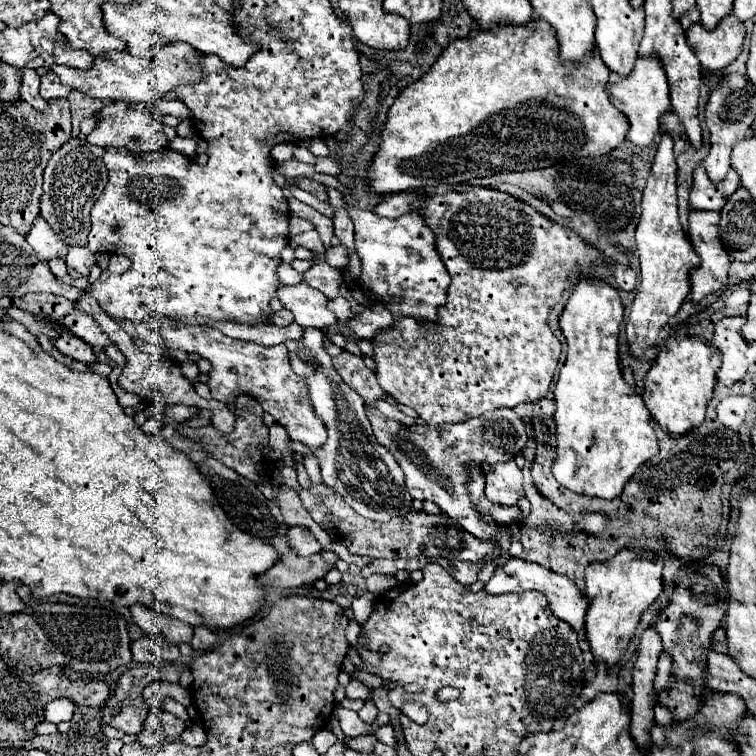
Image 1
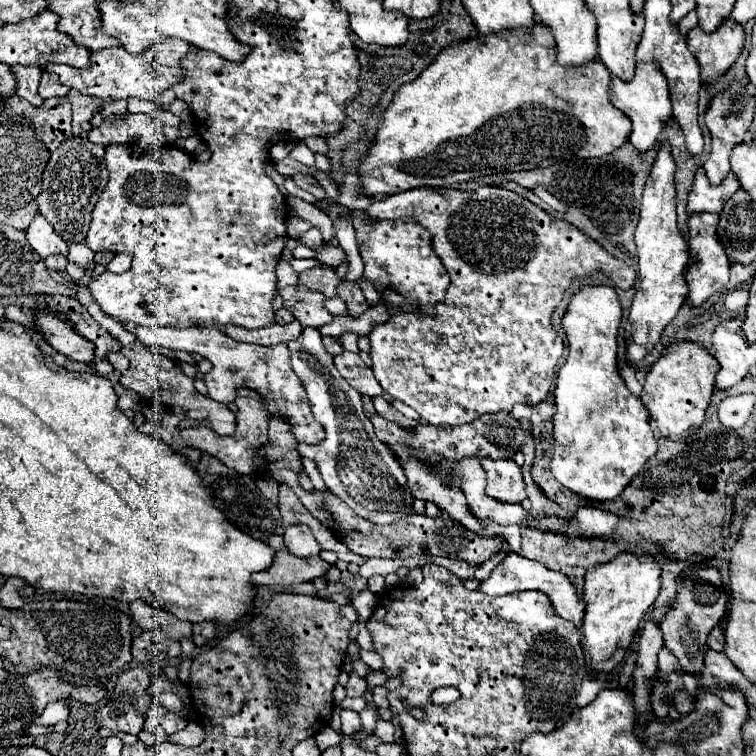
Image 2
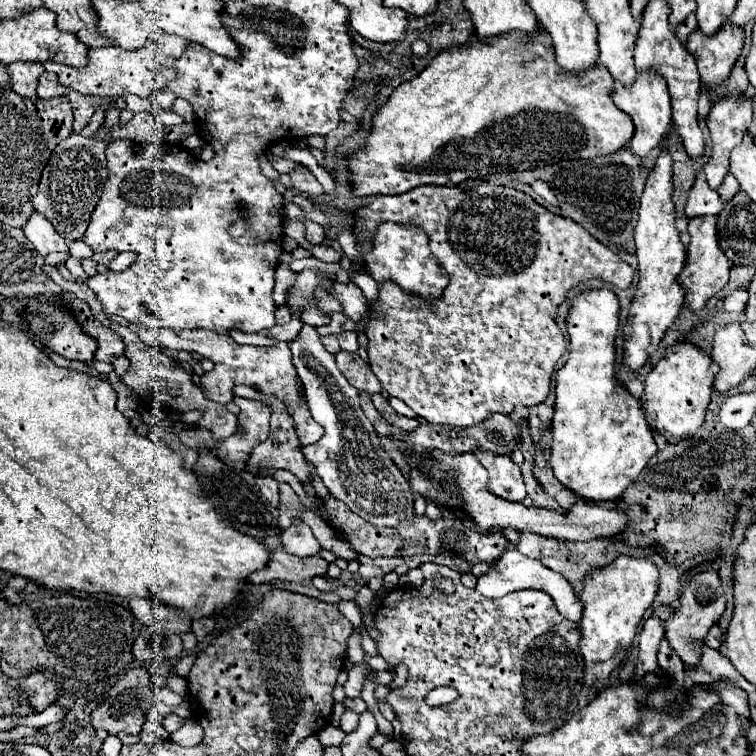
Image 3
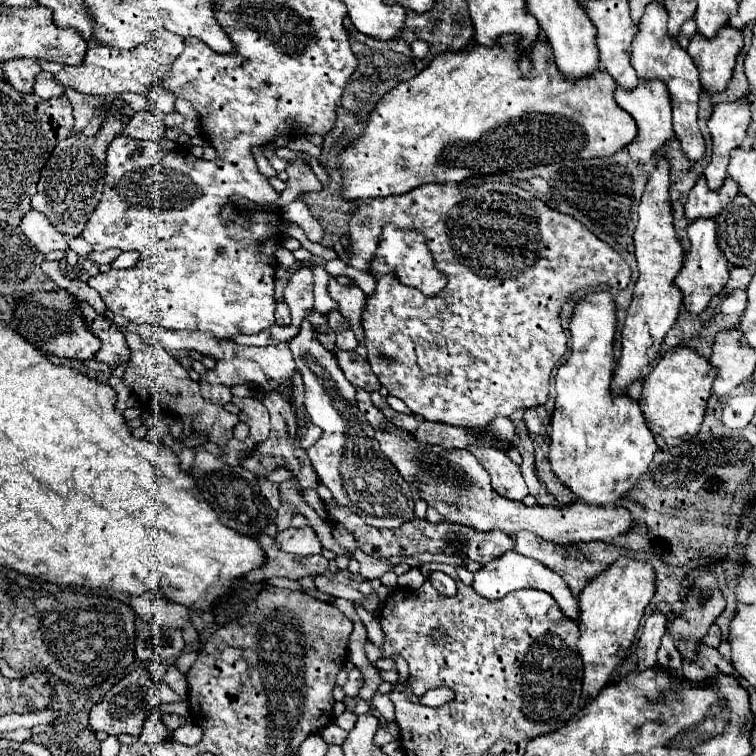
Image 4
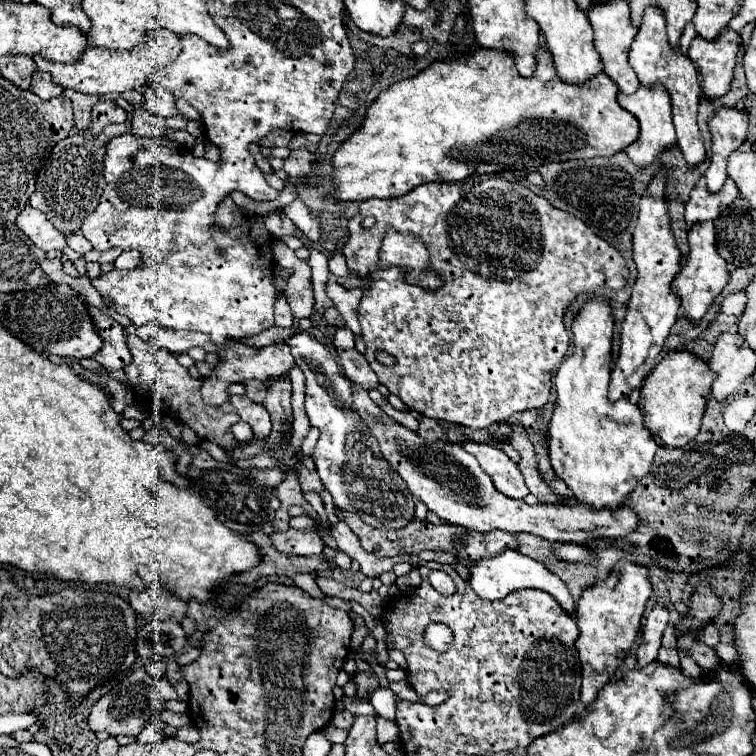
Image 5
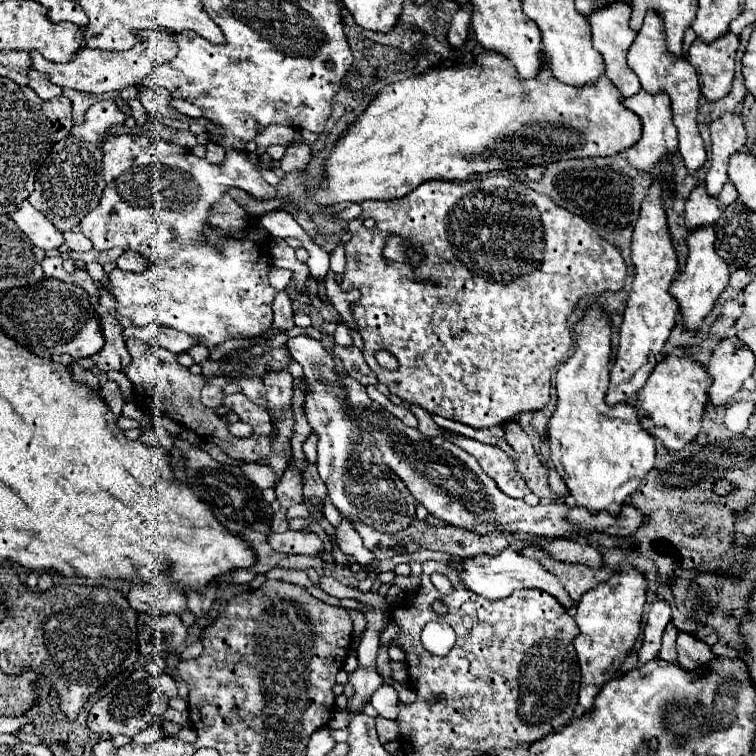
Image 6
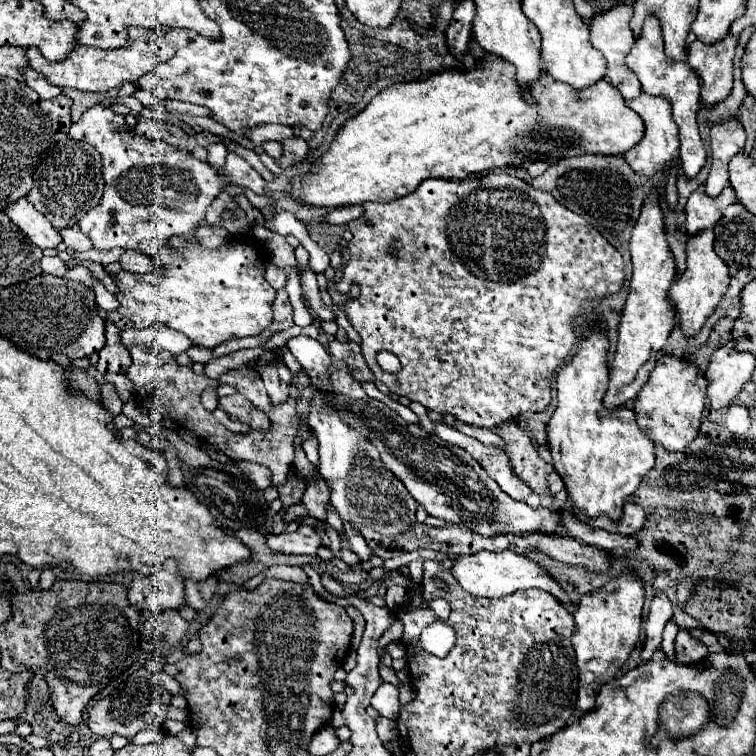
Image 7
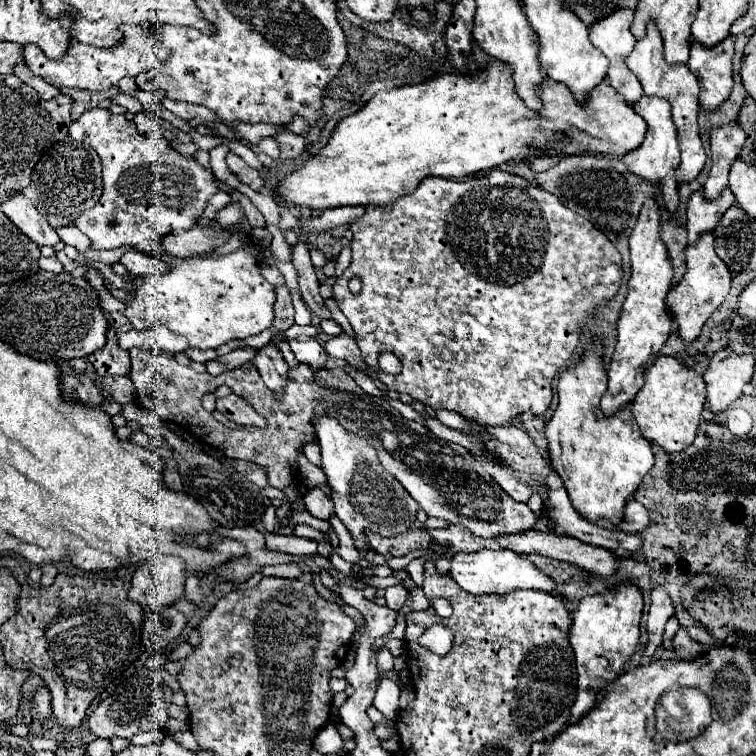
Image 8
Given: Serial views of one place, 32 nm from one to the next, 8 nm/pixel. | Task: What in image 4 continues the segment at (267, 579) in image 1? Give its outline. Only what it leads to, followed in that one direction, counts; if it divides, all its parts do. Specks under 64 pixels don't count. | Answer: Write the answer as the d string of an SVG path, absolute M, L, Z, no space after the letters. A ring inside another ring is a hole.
M260 534L256 540L264 548L266 562L260 566L260 570L256 568L256 570L244 574L244 578L238 578L240 582L252 584L252 582L262 582L272 576L286 576L286 578L298 580L302 576L314 576L314 574L322 574L328 570L328 560L322 554L300 558L300 556L292 556L292 554L278 550L270 536Z

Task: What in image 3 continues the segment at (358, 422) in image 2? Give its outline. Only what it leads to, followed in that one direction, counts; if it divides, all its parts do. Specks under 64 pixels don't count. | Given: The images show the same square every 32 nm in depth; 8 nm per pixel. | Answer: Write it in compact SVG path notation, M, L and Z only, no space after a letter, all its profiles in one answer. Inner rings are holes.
M304 324L300 334L288 346L306 392L306 404L310 404L310 414L316 424L324 428L324 436L316 444L302 448L324 486L336 500L342 500L358 516L388 516L388 520L398 516L398 524L412 516L414 494L408 480L382 450L374 426L368 424L368 418L360 410L358 390L352 388L336 368L334 356L322 346L316 328Z

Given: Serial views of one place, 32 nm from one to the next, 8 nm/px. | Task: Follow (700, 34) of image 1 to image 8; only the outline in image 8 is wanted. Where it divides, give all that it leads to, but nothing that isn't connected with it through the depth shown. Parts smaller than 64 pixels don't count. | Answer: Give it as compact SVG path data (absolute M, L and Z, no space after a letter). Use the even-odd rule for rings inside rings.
M726 38L720 44L706 48L700 42L692 42L688 68L700 82L700 106L706 112L716 112L732 92L732 56L734 38Z

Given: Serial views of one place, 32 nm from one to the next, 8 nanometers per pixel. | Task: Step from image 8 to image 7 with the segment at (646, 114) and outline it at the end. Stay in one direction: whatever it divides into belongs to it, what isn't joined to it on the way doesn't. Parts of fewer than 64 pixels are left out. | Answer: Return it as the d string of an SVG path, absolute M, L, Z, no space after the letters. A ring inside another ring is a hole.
M642 94L636 100L630 100L626 104L644 120L646 132L644 132L644 140L640 144L636 144L636 148L632 148L624 154L624 160L630 164L630 168L636 174L642 174L648 178L666 178L664 198L666 198L668 206L674 208L678 202L678 192L676 192L676 170L672 166L680 164L680 152L678 152L680 144L678 144L678 128L670 114L670 104L668 104L668 100L664 100L660 96L648 96L648 94Z

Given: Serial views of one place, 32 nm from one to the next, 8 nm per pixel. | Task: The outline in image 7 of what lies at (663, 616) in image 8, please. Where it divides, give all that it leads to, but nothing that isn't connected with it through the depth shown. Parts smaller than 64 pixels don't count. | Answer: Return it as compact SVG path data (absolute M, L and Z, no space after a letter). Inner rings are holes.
M658 590L652 598L650 612L646 618L646 644L642 650L644 660L650 660L652 654L660 648L662 632L664 632L664 626L670 618L672 618L672 602L668 600L668 596L662 590Z

